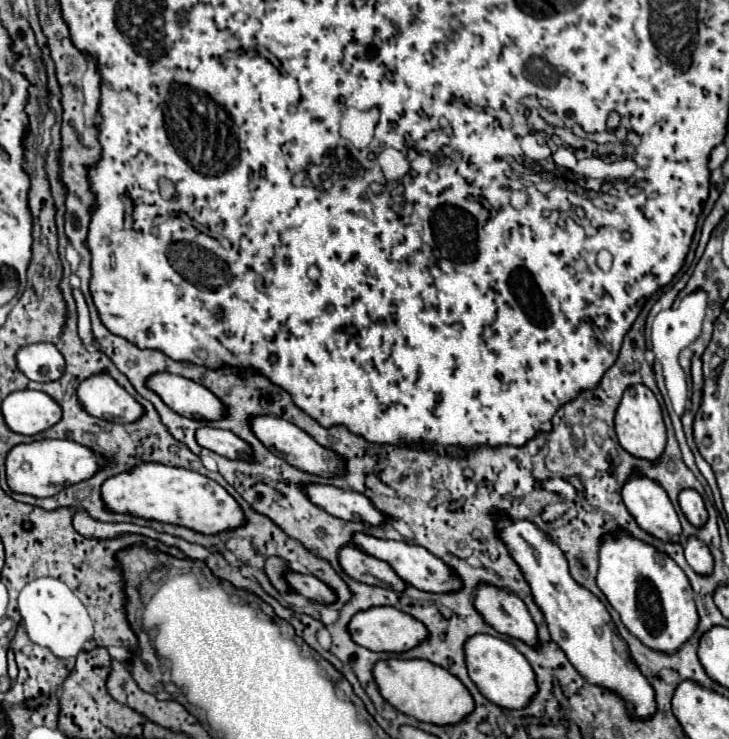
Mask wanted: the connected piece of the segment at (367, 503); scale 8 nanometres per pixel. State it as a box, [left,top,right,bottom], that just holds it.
[306,485,390,525]

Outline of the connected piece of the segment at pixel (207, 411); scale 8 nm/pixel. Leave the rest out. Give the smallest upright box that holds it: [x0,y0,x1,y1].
[148,373,224,421]

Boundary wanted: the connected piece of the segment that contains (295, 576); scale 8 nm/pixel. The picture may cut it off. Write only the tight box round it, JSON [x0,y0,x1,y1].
[286,571,336,603]

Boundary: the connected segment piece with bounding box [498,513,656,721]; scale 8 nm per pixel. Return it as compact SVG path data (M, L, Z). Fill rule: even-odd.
M500 513L498 531L502 541L508 545L510 555L520 565L526 581L530 583L532 595L546 617L552 639L568 655L576 671L588 683L616 693L626 705L630 705L628 715L632 719L646 721L648 717L652 717L656 713L656 695L652 685L632 661L630 649L620 637L604 603L572 579L568 571L568 561L558 545L554 545L554 541L544 535L534 523L524 519L512 521L504 513Z

